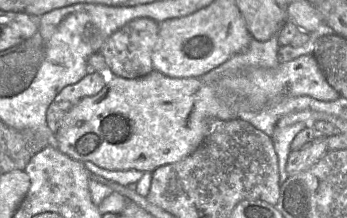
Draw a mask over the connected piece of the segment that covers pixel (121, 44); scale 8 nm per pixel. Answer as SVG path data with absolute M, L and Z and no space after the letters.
M142 17L115 31L102 45L101 53L112 75L126 79L154 71L152 53L159 39L159 23Z

